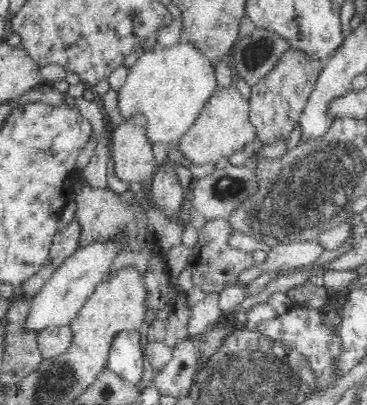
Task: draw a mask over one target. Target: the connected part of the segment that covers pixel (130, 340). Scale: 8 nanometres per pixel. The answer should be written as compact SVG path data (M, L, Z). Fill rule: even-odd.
M123 328L113 334L107 366L114 373L136 384L142 376L143 358L140 329Z

